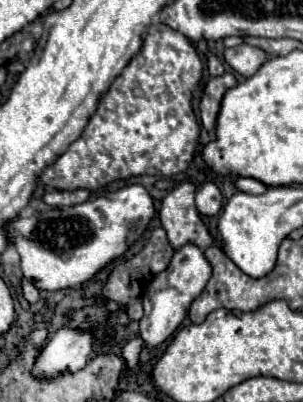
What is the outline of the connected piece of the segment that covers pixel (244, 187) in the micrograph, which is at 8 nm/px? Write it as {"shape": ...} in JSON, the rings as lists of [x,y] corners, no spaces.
{"shape":[[[236,177],[236,179],[234,179],[234,187],[236,187],[238,191],[254,193],[254,195],[264,193],[267,189],[267,186],[264,185],[264,183],[260,183],[258,179],[252,179],[252,177]]]}

